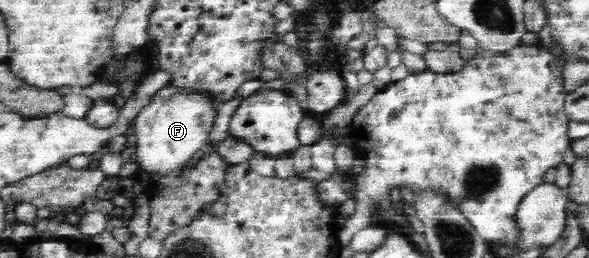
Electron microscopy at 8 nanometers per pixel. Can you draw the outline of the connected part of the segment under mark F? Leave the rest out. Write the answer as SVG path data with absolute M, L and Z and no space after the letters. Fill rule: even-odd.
M162 87L161 91L154 95L150 103L140 111L133 121L135 132L135 161L148 176L162 177L168 173L174 173L183 169L192 159L192 155L204 145L215 121L219 106L212 103L206 96L194 94L180 94L174 90Z

